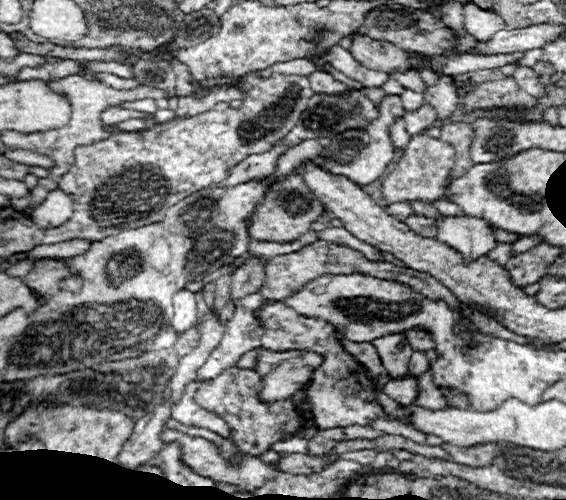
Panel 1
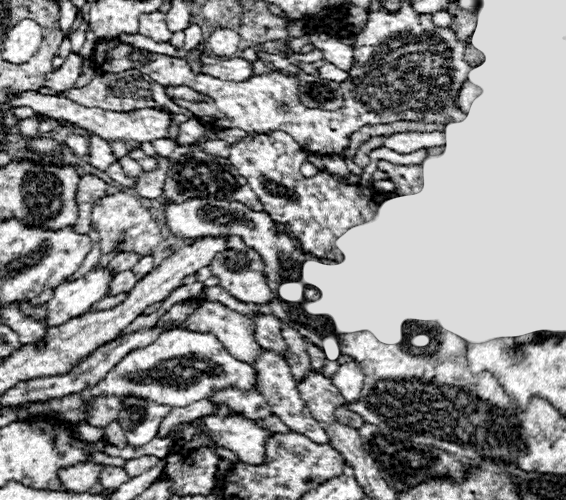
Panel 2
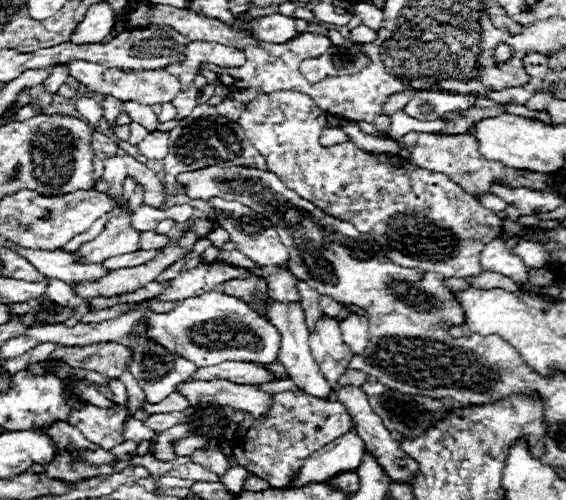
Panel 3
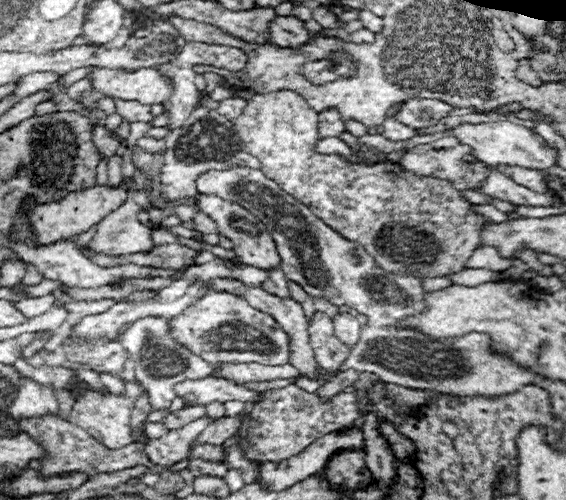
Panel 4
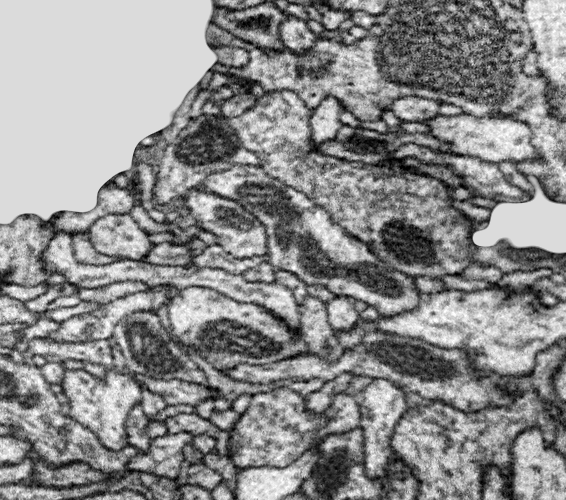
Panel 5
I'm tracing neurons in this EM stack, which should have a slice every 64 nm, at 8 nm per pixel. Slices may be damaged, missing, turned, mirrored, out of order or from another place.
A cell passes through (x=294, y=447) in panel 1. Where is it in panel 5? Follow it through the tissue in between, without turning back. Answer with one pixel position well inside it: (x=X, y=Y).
(x=223, y=496)

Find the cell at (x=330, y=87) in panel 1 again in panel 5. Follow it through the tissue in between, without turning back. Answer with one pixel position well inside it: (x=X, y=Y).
(x=236, y=106)

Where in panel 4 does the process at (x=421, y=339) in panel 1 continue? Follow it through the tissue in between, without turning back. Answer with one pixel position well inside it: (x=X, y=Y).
(x=108, y=358)

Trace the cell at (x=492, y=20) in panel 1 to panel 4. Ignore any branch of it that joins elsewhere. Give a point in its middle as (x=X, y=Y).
(x=106, y=20)

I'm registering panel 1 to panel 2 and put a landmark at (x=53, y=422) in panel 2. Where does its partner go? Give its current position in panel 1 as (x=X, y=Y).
(x=473, y=342)

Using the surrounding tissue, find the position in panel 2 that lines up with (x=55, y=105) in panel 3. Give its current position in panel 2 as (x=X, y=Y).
(x=40, y=143)

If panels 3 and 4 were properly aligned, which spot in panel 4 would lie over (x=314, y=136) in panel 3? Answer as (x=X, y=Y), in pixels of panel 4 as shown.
(x=309, y=140)

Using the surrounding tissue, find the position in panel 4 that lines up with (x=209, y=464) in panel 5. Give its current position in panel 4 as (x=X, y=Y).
(x=218, y=455)

